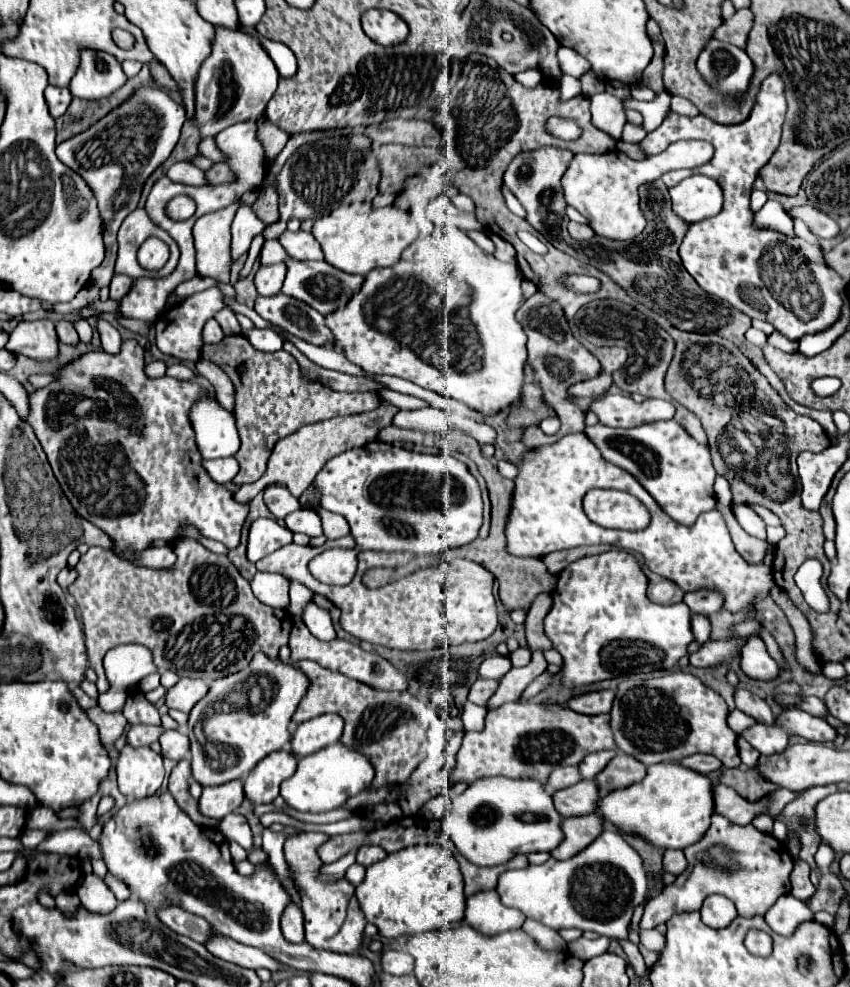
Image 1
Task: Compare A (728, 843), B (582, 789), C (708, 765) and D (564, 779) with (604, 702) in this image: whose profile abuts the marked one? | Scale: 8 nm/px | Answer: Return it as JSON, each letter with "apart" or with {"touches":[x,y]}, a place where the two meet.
{"A":"apart","B":"apart","C":"apart","D":"apart"}

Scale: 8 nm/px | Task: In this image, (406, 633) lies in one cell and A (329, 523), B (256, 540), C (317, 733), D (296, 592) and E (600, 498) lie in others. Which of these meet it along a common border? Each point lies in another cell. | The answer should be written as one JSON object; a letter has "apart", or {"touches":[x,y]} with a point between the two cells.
{"A":{"touches":[338,538]},"B":{"touches":[273,552]},"C":"apart","D":{"touches":[303,585]},"E":"apart"}

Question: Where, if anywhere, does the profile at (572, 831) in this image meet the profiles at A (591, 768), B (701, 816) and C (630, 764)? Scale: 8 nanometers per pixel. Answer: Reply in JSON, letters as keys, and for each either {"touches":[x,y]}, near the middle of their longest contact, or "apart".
{"A":"apart","B":{"touches":[601,817]},"C":"apart"}

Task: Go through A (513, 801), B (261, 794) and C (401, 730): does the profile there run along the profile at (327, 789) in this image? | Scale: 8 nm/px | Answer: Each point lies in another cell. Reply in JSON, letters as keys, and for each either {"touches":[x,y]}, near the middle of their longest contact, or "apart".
{"A":"apart","B":{"touches":[288,777]},"C":{"touches":[364,756]}}

